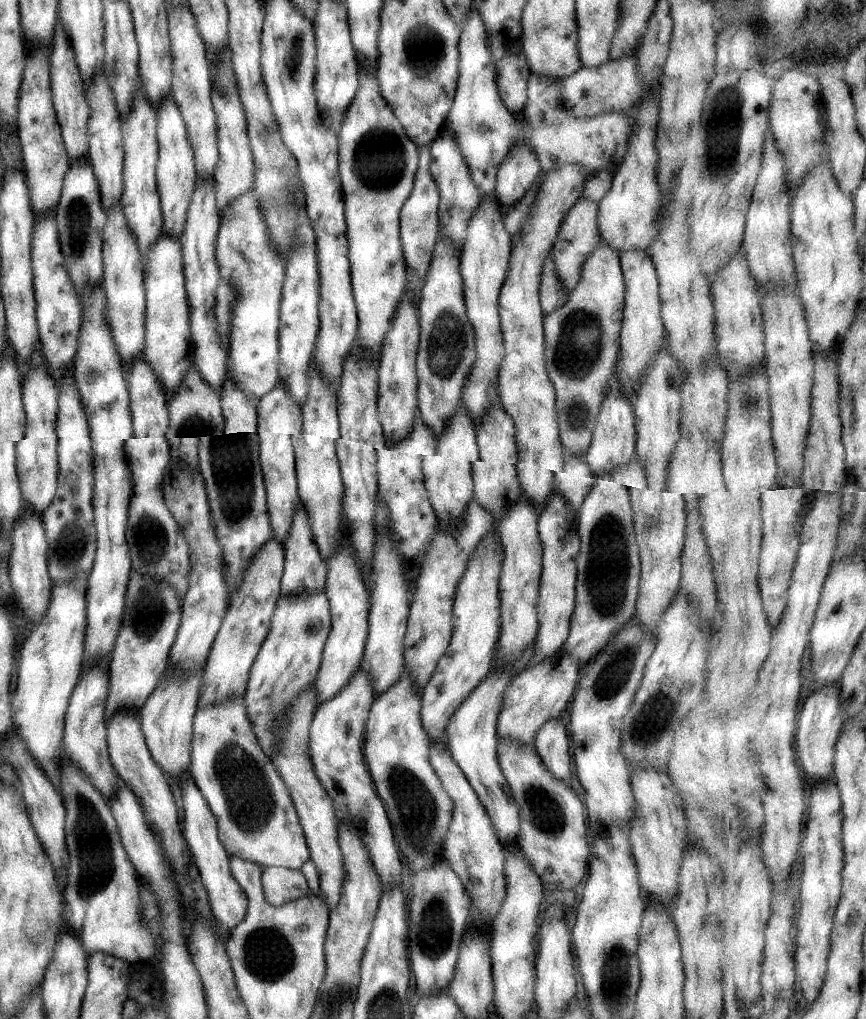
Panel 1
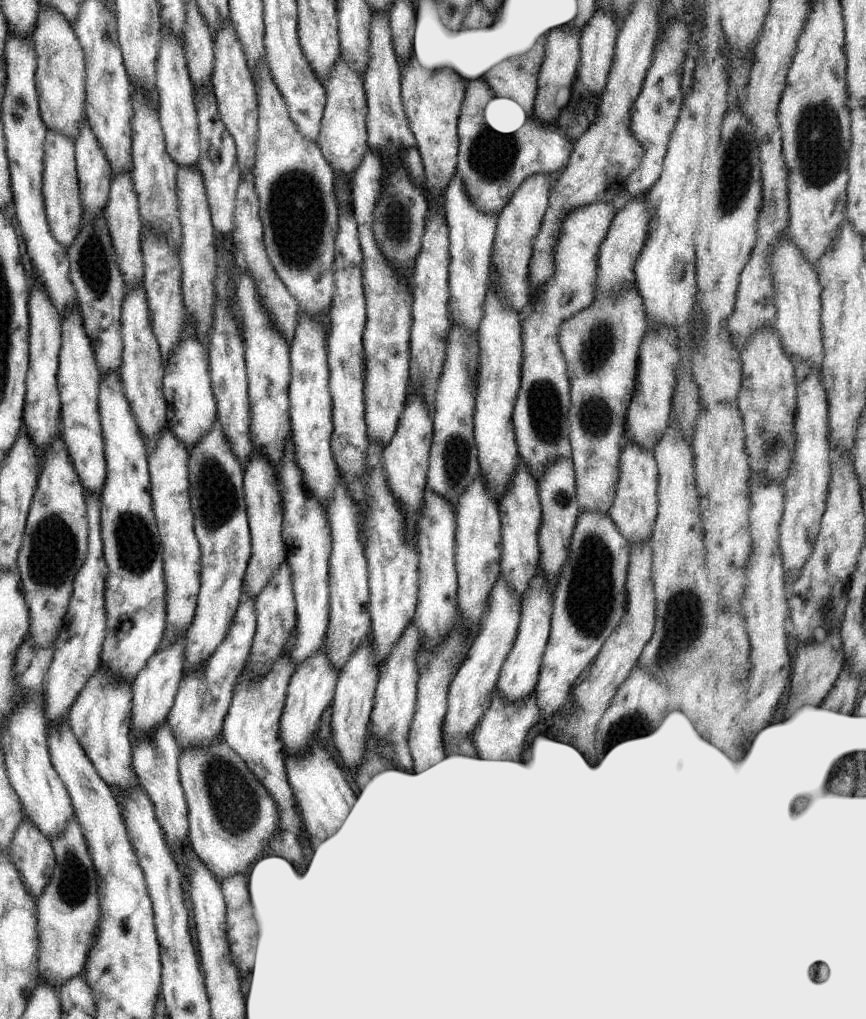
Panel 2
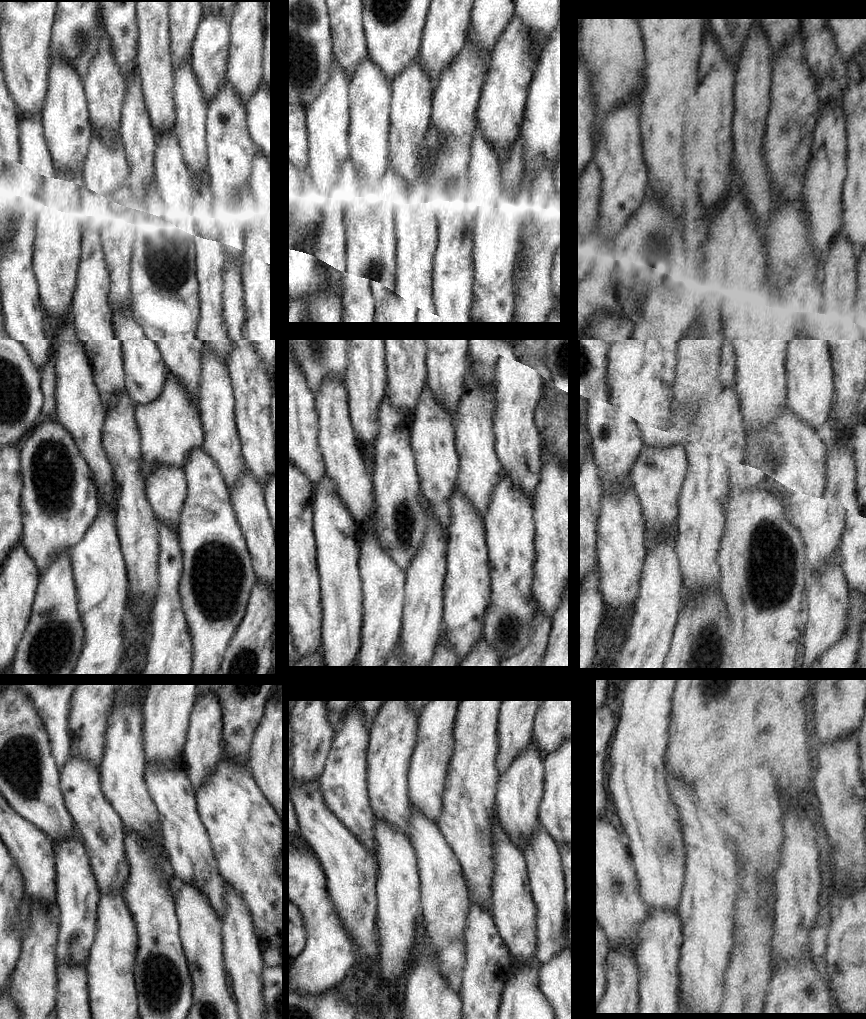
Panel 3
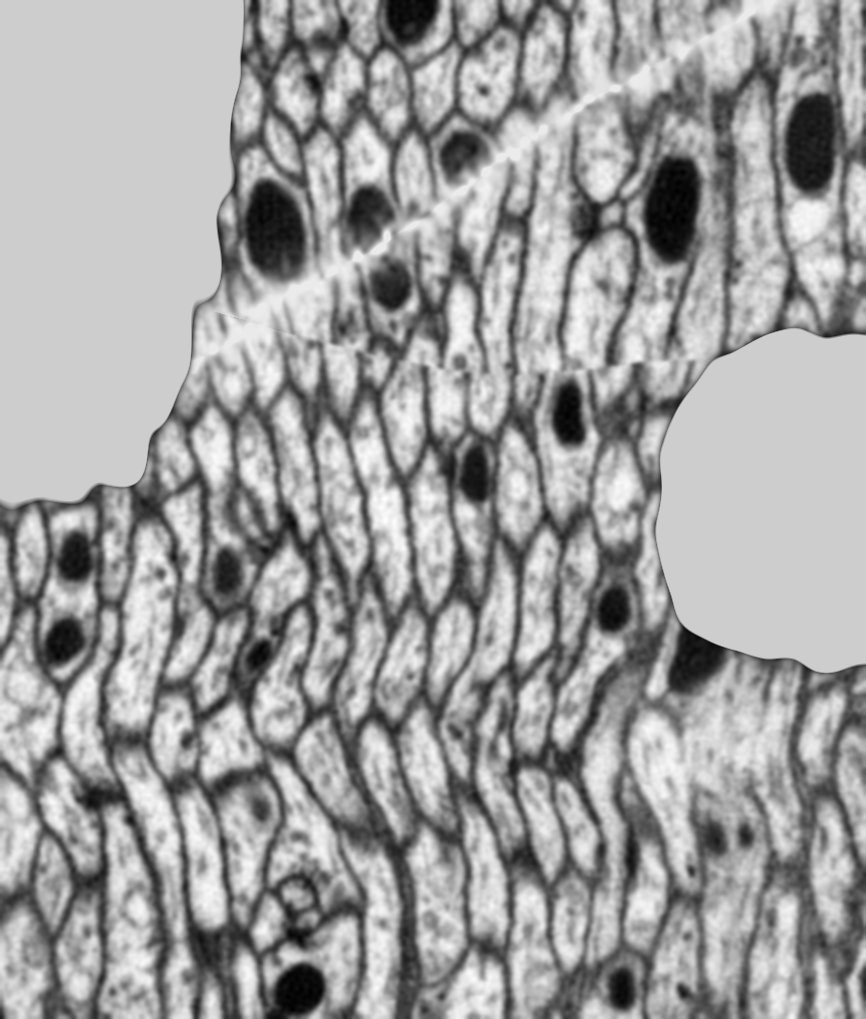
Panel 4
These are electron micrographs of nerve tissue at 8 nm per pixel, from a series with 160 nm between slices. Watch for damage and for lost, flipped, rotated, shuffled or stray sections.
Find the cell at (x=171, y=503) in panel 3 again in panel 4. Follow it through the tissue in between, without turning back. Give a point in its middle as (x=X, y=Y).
(x=174, y=467)

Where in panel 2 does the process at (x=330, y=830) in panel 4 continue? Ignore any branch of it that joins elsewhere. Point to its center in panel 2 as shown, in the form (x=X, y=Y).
(x=250, y=729)

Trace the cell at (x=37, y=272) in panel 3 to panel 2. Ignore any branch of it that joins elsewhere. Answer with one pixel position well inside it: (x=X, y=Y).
(x=60, y=191)

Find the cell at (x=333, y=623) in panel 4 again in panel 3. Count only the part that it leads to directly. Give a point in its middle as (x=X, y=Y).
(x=311, y=734)

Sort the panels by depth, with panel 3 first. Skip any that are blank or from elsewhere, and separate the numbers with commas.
3, 4, 2, 1

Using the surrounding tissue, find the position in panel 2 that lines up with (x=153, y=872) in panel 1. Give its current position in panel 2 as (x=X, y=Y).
(x=136, y=871)

